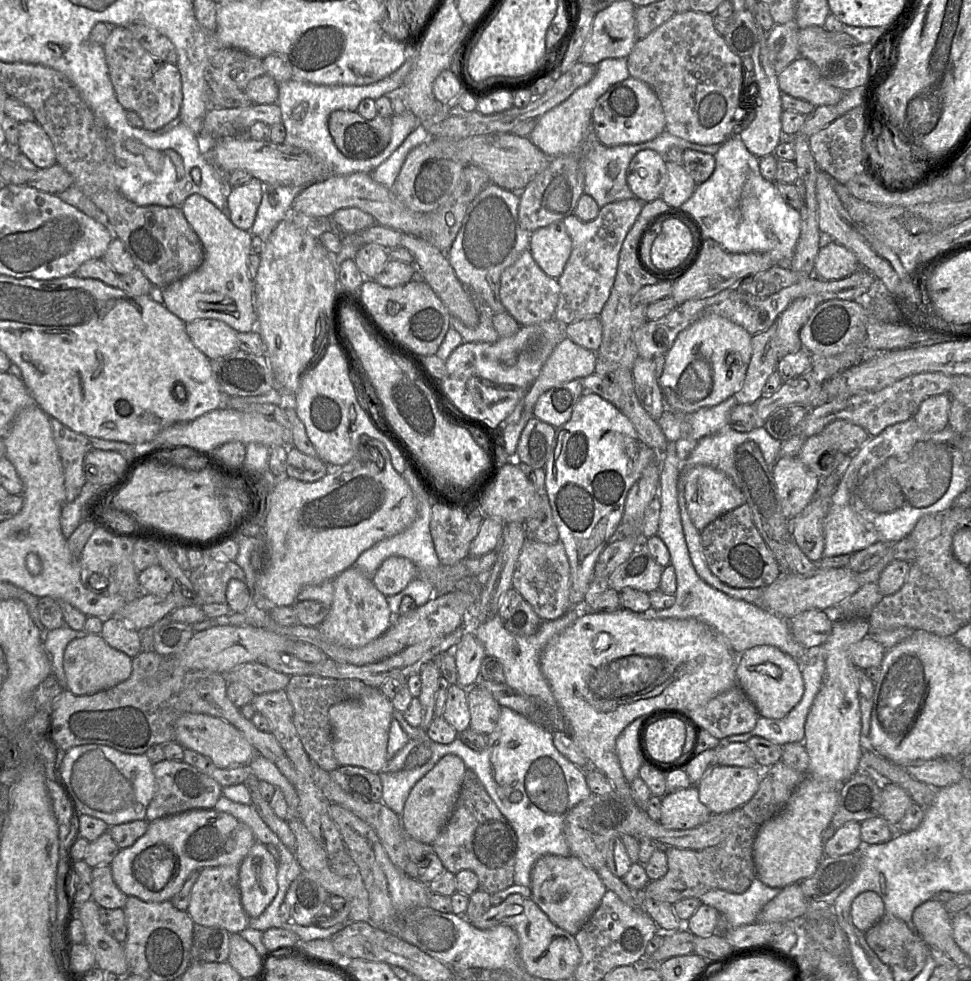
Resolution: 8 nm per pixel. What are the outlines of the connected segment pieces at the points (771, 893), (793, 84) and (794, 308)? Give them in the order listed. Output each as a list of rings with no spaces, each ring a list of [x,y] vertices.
[[[756,877],[743,893],[710,890],[700,899],[702,903],[716,908],[727,921],[729,928],[736,928],[758,921],[763,907],[782,889],[769,887]]]
[[[802,57],[778,74],[778,85],[782,93],[806,100],[814,107],[837,105],[847,92],[827,83],[817,66]]]
[[[815,295],[799,297],[779,315],[776,335],[772,340],[772,347],[779,360],[802,348],[799,331],[821,302],[824,301]]]

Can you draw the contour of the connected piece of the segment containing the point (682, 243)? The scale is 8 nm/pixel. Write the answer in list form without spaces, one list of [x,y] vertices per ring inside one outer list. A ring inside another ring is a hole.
[[[669,219],[651,246],[651,261],[661,270],[670,270],[688,255],[692,245],[688,227],[678,219]]]

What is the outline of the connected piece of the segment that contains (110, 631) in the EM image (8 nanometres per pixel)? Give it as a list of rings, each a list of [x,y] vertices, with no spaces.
[[[103,619],[100,635],[112,648],[125,653],[132,659],[141,652],[139,632],[121,619]]]

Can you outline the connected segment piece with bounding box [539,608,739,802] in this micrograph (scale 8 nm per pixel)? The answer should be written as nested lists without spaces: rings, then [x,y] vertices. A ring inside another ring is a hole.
[[[622,608],[612,613],[580,616],[545,646],[539,662],[573,741],[590,765],[608,777],[619,795],[635,802],[616,753],[620,733],[633,720],[654,709],[671,707],[692,711],[735,687],[738,659],[739,654],[722,636],[697,619],[659,619]]]

